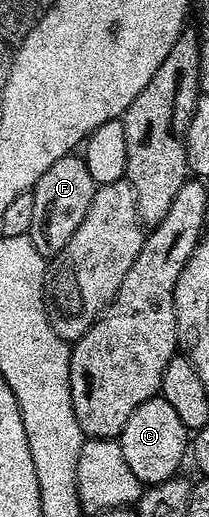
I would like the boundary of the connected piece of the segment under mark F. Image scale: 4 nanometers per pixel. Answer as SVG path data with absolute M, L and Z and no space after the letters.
M72 154L65 158L57 158L41 178L37 178L33 194L33 226L30 238L33 246L46 258L52 258L59 251L65 250L69 238L81 226L85 214L89 210L89 202L93 202L93 194L97 185L93 174L89 174L89 166L82 155Z

